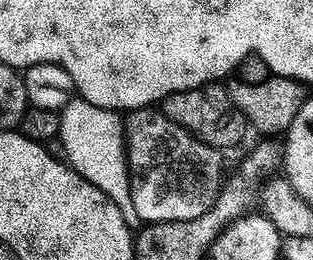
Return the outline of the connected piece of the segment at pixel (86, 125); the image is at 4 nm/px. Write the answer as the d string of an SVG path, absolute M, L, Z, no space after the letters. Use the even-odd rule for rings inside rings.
M72 98L59 112L59 135L57 139L65 146L66 163L73 171L81 174L97 190L101 190L121 210L125 222L135 226L140 223L137 210L133 206L131 193L131 175L127 173L127 152L123 149L124 117L114 108L93 106L93 102L85 102Z

